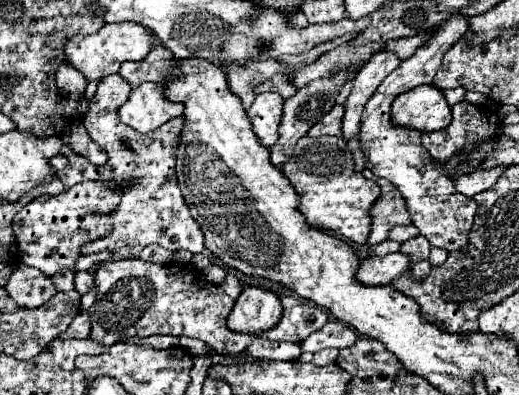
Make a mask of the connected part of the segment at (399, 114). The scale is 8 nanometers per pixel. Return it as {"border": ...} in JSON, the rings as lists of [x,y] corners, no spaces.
{"border":[[[419,85],[397,95],[393,101],[393,121],[419,131],[439,131],[451,123],[451,107],[441,89]]]}

